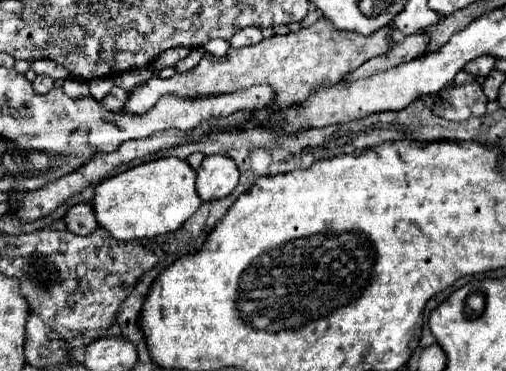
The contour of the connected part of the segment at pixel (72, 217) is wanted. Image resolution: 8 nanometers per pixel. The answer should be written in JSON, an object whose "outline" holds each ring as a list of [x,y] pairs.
{"outline":[[[77,203],[69,207],[63,221],[67,225],[67,231],[75,235],[91,235],[97,229],[97,221],[95,221],[91,203]]]}

